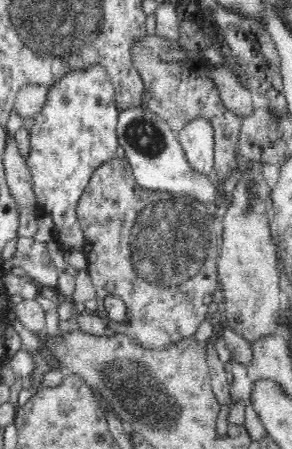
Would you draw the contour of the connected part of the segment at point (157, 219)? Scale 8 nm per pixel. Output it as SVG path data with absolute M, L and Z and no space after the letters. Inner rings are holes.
M124 156L122 159L116 157L106 160L93 169L92 178L85 185L76 205L76 217L84 232L86 268L96 290L96 315L106 327L112 327L118 333L136 339L140 346L149 349L165 349L180 342L180 339L194 337L199 325L207 318L208 303L213 299L213 290L218 287L217 261L222 238L218 238L213 229L204 231L204 219L200 219L194 209L188 211L188 207L182 203L184 202L178 198L174 203L170 193L149 190L136 183L130 163L127 163ZM108 295L116 296L126 304L127 317L123 322L113 322L107 316L104 300Z

